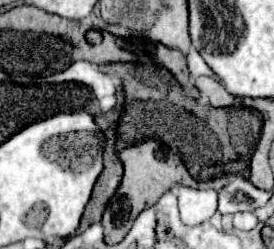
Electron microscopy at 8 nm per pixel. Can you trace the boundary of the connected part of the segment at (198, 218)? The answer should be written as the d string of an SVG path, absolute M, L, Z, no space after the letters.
M180 187L178 207L180 219L186 225L200 225L218 211L218 193L214 189L198 191L190 187Z

